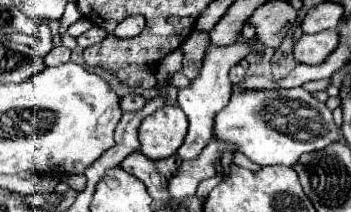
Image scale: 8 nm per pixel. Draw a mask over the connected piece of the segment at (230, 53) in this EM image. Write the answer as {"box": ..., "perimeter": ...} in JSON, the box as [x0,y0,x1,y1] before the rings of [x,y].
{"box":[177,43,253,161],"perimeter":[[[237,43],[237,45],[229,45],[229,47],[207,47],[199,75],[185,89],[181,89],[179,97],[177,97],[179,107],[185,111],[185,115],[189,119],[189,131],[187,131],[185,143],[177,149],[179,159],[183,159],[183,161],[195,159],[201,153],[201,149],[209,143],[209,139],[213,137],[215,115],[229,103],[229,97],[231,97],[229,67],[237,65],[249,53],[253,53],[253,51],[247,43]]]}

